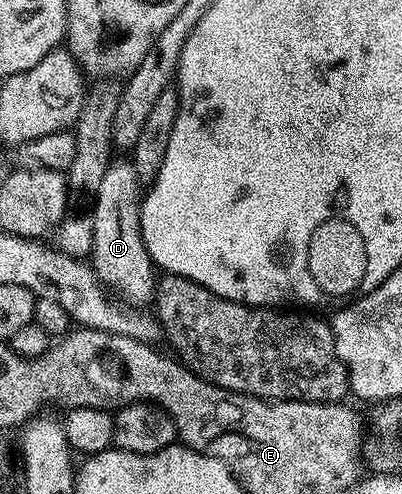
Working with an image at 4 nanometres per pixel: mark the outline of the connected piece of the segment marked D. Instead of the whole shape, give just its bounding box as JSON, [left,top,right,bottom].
[89,160,157,304]

